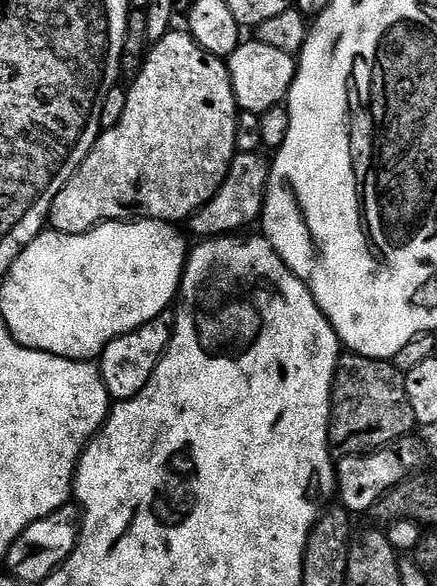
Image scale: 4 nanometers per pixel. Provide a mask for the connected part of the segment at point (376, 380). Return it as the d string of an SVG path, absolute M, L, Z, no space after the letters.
M346 355L339 360L330 410L330 443L335 450L348 454L381 449L413 434L417 425L403 370L371 357Z

